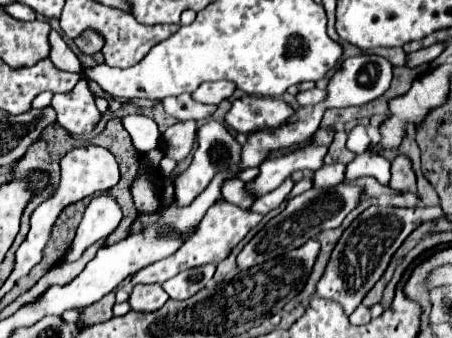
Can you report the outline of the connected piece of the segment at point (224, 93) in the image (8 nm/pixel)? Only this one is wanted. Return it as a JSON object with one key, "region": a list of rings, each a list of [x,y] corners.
{"region":[[[217,81],[217,83],[205,83],[201,85],[195,93],[193,99],[199,103],[211,103],[211,105],[219,105],[221,101],[229,99],[235,93],[237,85],[233,85],[233,81]]]}

